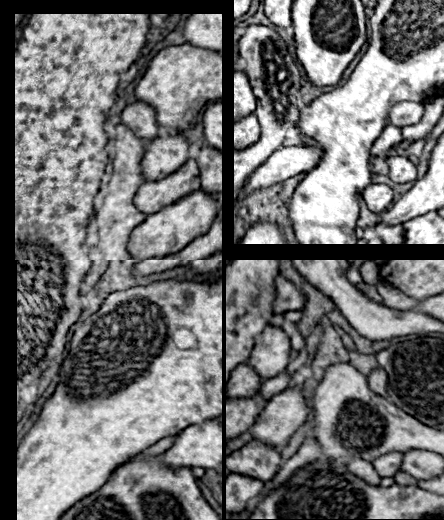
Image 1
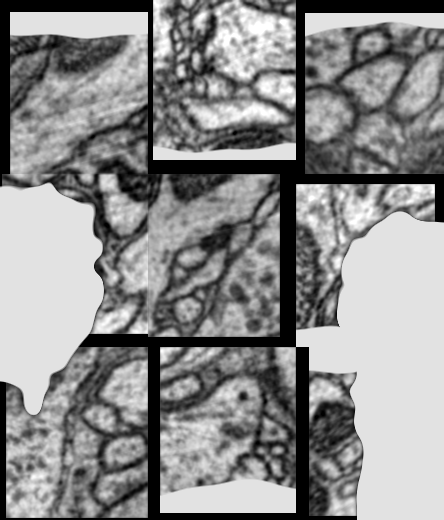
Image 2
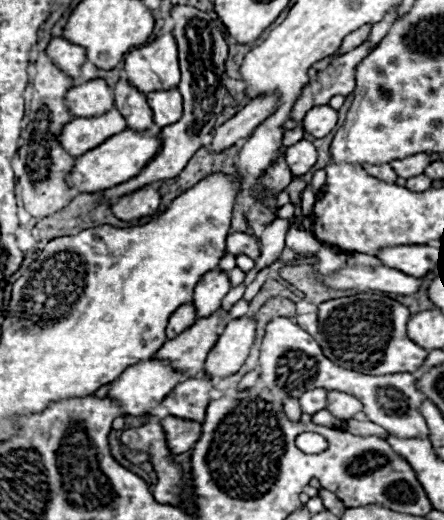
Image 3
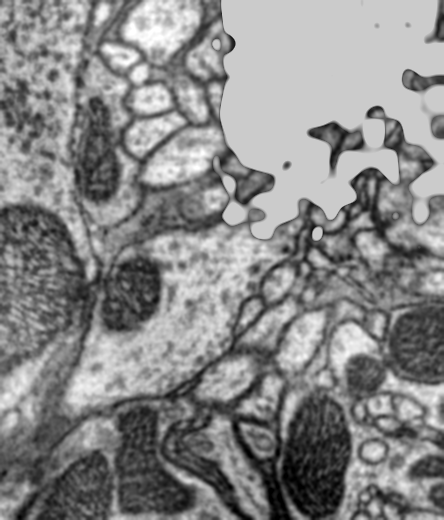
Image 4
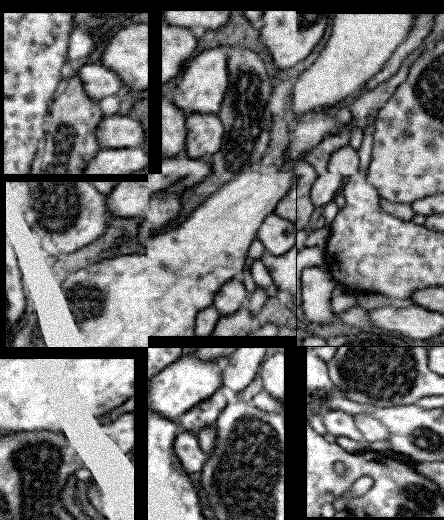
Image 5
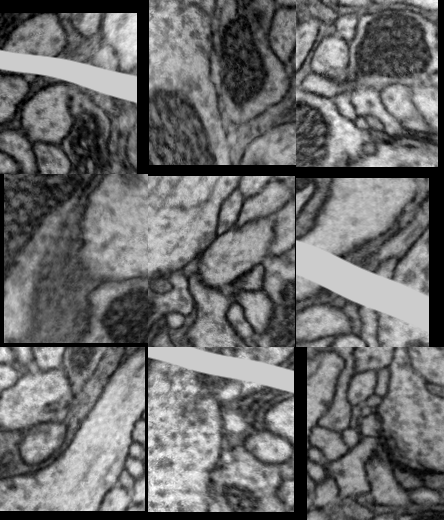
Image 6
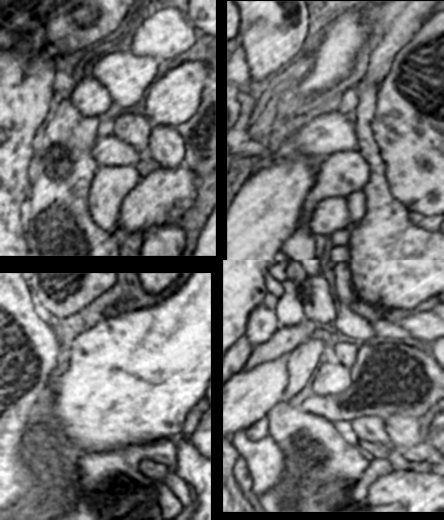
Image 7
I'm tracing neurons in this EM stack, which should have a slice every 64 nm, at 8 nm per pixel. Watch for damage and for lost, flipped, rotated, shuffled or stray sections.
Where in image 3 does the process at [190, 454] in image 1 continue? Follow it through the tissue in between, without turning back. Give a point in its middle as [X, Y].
[142, 388]

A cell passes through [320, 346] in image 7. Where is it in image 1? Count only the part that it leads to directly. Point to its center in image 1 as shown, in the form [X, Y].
[288, 411]

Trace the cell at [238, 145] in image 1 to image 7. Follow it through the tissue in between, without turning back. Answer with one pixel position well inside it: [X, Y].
[165, 145]

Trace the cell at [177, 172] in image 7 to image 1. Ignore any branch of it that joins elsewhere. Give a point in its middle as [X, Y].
[169, 232]

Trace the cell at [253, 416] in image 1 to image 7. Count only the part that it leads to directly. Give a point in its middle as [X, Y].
[285, 340]

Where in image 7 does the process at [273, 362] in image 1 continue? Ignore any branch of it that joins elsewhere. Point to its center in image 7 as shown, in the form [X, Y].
[263, 321]

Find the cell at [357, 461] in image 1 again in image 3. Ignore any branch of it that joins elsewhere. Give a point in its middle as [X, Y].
[292, 406]

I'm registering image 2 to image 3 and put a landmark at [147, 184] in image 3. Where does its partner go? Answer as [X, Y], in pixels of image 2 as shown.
[190, 367]

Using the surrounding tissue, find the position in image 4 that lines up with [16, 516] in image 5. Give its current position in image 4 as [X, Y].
[114, 477]

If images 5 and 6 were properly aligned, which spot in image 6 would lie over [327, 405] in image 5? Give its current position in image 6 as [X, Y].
[351, 90]

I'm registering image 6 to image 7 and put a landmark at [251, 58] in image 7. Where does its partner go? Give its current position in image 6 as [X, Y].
[121, 43]

